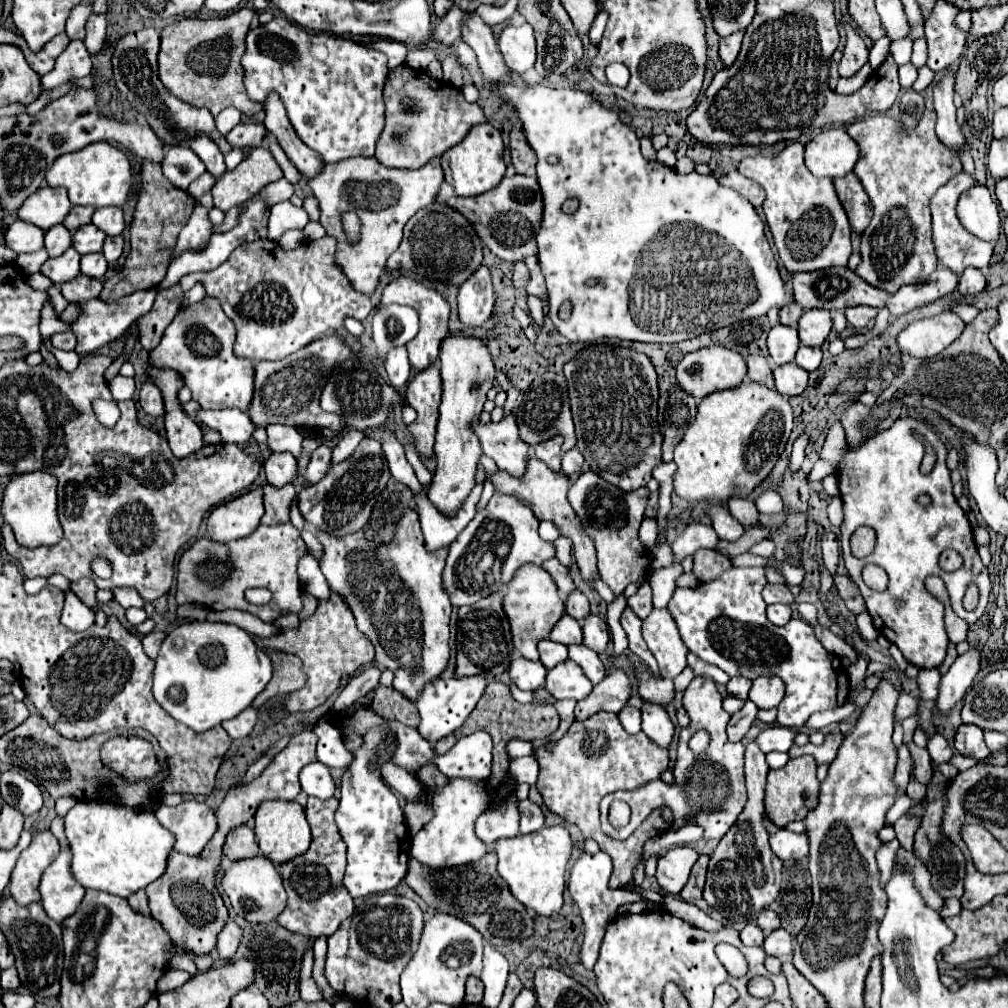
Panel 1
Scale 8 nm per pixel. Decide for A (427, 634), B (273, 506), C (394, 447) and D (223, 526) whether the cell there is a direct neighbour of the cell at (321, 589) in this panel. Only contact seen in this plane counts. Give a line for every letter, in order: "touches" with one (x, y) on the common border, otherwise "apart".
A: touches (323, 575)
B: apart
C: apart
D: apart

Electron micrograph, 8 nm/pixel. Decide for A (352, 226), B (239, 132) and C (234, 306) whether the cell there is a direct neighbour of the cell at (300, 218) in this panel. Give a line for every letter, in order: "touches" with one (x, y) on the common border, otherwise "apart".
A: apart
B: apart
C: touches (272, 240)

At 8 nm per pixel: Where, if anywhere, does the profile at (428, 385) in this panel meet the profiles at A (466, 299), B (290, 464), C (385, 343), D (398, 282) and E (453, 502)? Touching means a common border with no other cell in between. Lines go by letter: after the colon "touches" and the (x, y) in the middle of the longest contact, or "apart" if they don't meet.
A: apart
B: apart
C: apart
D: touches (426, 367)
E: touches (438, 405)

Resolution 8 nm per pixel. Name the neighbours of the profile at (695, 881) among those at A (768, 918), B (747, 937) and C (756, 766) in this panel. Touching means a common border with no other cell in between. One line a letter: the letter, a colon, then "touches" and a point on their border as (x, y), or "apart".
A: apart
B: apart
C: touches (705, 876)

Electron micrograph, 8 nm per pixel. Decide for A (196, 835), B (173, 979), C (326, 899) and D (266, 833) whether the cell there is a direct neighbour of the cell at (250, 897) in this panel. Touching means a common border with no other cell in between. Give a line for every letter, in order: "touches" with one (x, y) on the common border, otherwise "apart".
A: apart
B: apart
C: touches (284, 890)
D: touches (269, 858)

